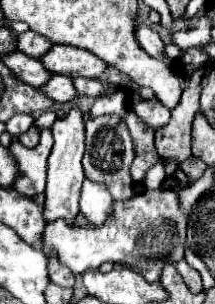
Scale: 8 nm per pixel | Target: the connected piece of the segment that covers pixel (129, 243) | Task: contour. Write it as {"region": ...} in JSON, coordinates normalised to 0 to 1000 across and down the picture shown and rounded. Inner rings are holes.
{"region":[[[684,622],[600,661],[544,661],[526,681],[526,707],[498,714],[479,747],[358,747],[302,734],[293,720],[209,734],[200,832],[228,839],[237,826],[256,826],[274,865],[321,878],[349,905],[405,891],[414,878],[451,885],[488,859],[535,859],[553,872],[581,865],[619,885],[647,885],[647,898],[693,931],[712,931],[740,924],[767,865],[823,865],[851,852],[860,753],[870,714],[833,681],[823,628]]]}

